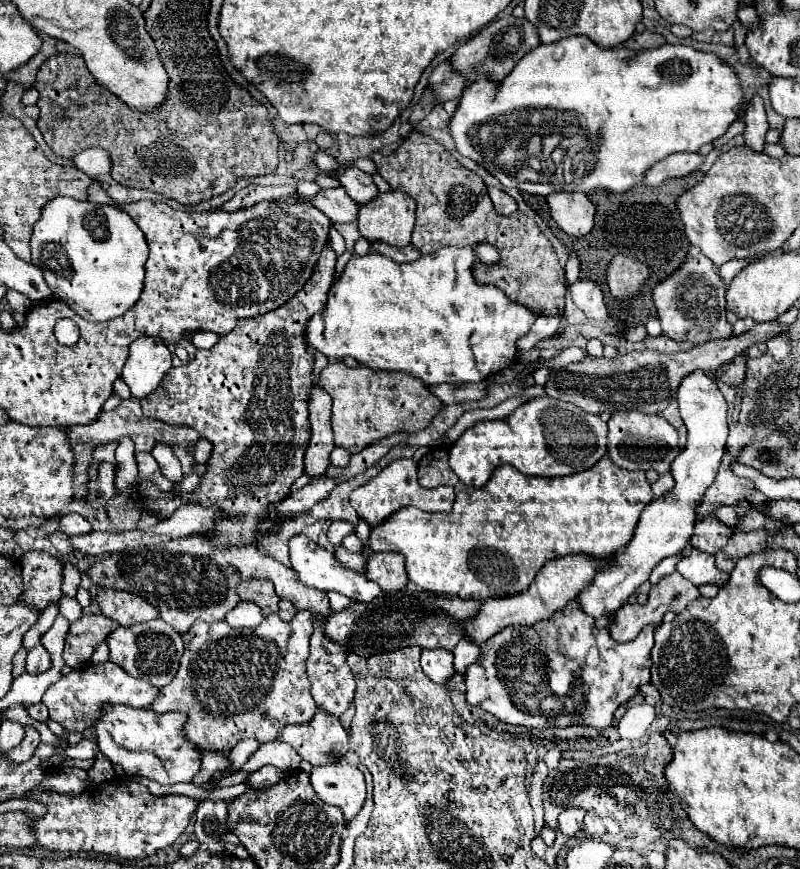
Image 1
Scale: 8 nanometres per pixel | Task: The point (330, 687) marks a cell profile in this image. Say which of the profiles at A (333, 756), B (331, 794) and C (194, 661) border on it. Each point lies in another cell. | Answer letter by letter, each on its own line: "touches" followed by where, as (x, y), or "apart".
A: touches (327, 713)
B: apart
C: touches (305, 667)

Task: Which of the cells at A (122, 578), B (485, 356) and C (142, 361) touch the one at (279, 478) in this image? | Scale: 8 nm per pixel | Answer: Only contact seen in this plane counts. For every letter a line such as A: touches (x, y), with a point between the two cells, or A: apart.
A: touches (224, 546)
B: touches (316, 314)
C: touches (160, 382)

